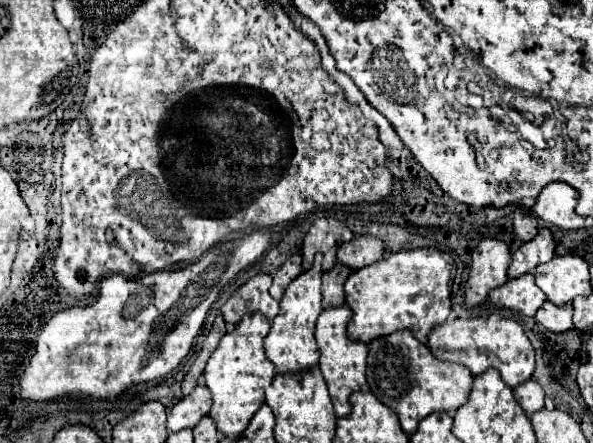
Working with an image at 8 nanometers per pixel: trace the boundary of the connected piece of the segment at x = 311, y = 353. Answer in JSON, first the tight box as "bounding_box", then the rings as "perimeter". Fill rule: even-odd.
{"bounding_box":[264,253,322,373],"perimeter":[[[322,253],[316,255],[312,267],[304,273],[300,273],[294,283],[288,285],[282,301],[280,301],[280,313],[274,317],[270,333],[264,339],[266,355],[276,365],[278,373],[298,373],[302,369],[310,369],[318,365],[318,345],[314,339],[314,323],[322,311]]]}

